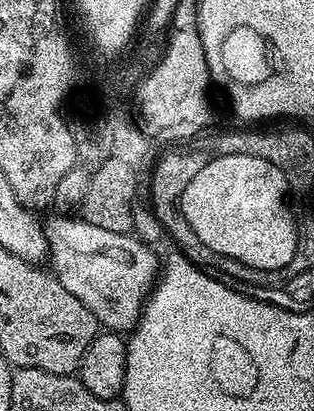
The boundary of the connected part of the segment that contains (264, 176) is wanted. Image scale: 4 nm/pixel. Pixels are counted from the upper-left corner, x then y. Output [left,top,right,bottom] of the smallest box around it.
[178,154,297,272]

